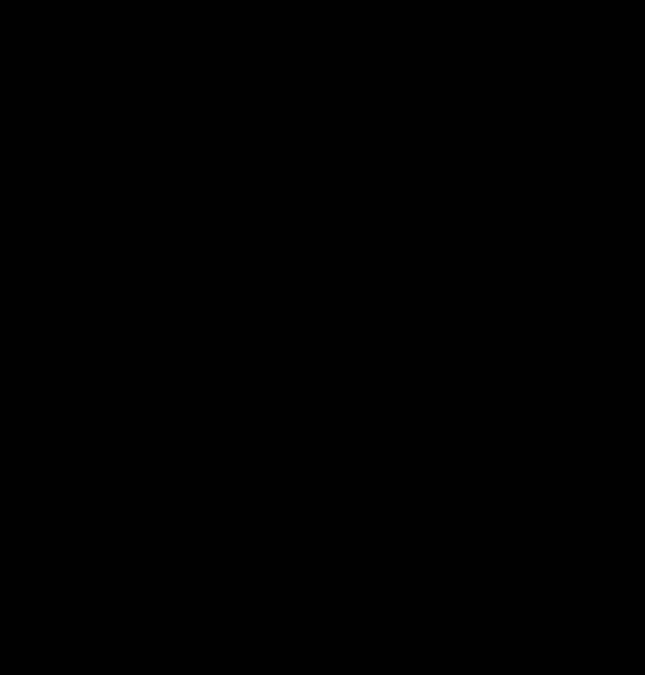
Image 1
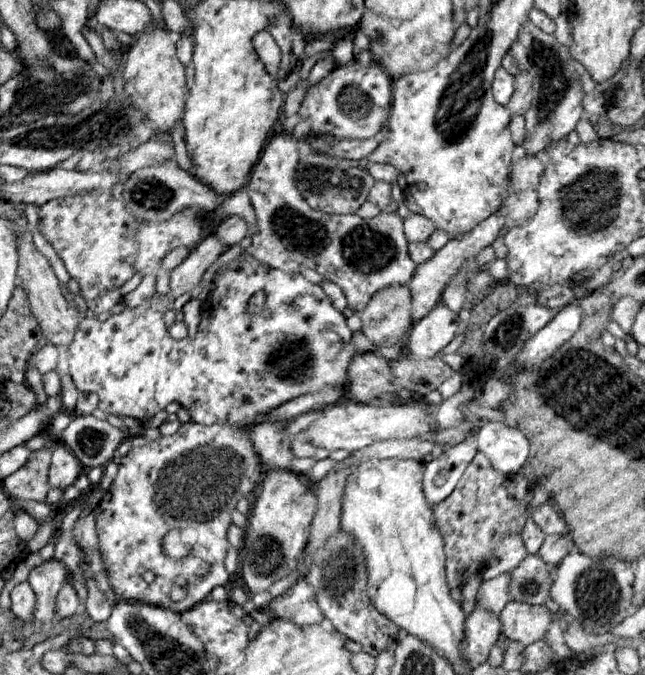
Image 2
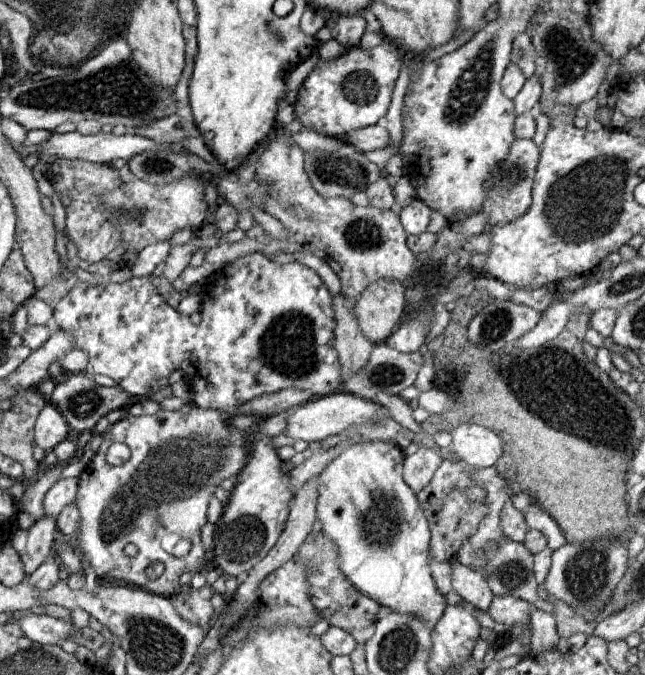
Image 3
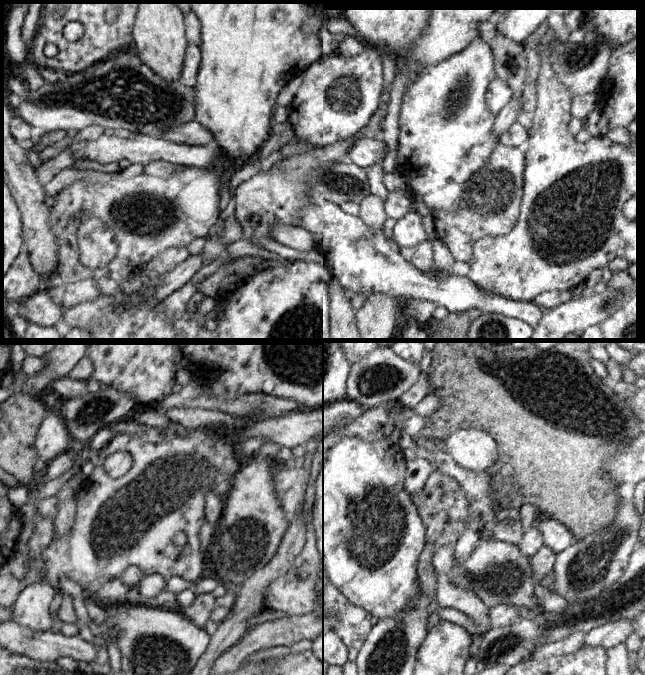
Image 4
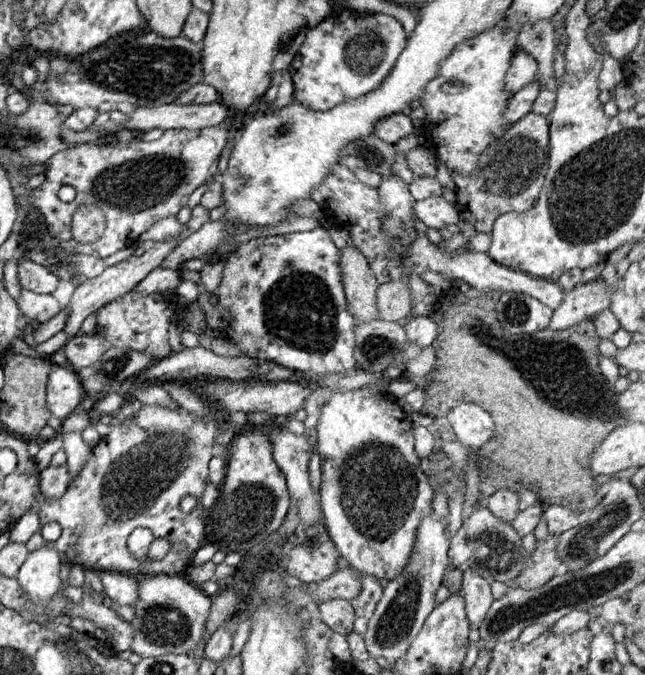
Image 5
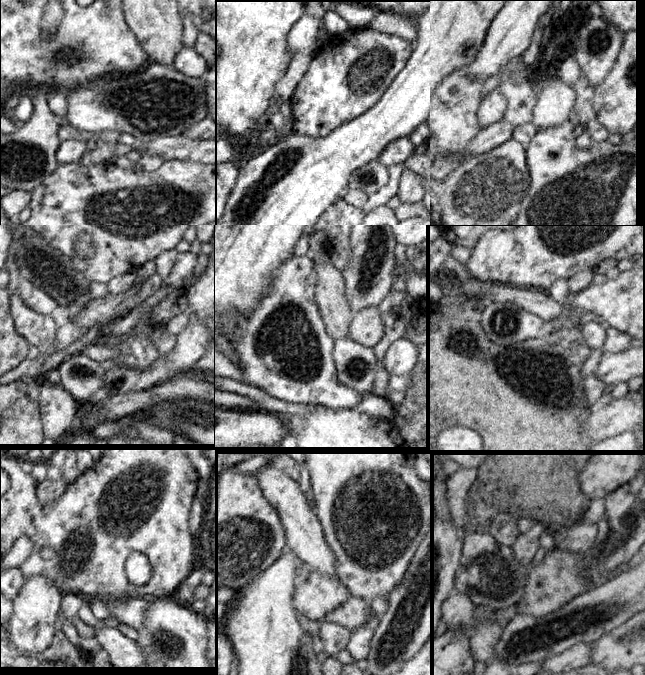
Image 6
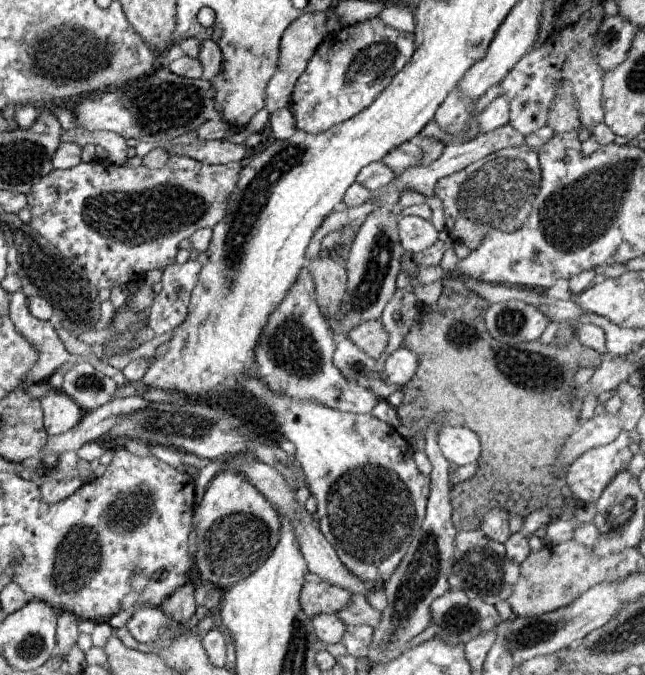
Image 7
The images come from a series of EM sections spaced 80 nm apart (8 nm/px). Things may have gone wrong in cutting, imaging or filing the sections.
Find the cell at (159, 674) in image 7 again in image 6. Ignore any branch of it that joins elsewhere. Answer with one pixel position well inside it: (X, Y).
(125, 654)

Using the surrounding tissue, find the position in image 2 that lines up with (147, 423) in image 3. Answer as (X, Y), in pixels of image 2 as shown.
(155, 452)

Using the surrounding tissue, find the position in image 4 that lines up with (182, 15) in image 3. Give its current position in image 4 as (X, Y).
(183, 20)

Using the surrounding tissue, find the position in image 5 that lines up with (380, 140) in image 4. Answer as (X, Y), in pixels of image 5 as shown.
(398, 111)

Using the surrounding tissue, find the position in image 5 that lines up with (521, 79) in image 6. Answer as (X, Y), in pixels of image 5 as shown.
(547, 49)

